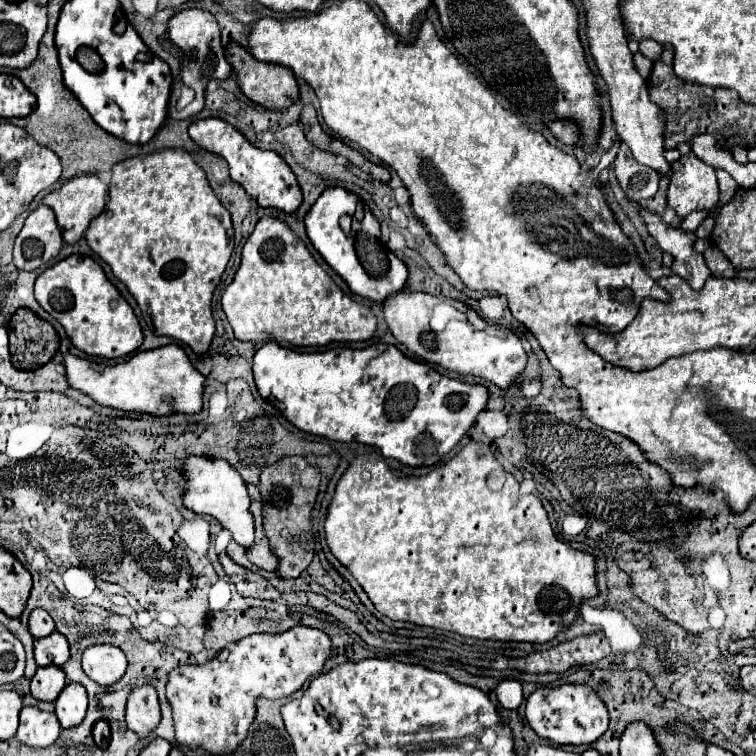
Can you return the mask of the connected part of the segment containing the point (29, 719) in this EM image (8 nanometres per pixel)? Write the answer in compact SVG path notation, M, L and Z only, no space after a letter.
M23 708L17 740L31 748L47 748L51 746L61 732L59 720L55 714L41 712L37 708Z

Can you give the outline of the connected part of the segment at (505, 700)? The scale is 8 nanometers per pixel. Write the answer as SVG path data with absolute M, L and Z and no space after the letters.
M503 680L503 682L497 686L497 700L501 702L503 708L515 710L515 708L523 702L521 682L517 682L517 680Z

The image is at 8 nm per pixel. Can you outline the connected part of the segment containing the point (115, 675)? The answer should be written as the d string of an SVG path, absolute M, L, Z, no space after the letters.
M101 644L83 652L83 672L103 688L109 688L119 682L125 670L127 658L117 646Z

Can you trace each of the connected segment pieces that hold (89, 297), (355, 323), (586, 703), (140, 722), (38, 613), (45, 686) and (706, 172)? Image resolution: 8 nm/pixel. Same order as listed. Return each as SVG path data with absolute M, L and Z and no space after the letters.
M73 254L55 266L49 266L35 282L35 298L41 308L65 328L73 346L87 356L121 358L135 352L143 342L143 332L133 308L107 280L101 266L89 256Z
M265 216L257 222L253 234L247 238L241 254L241 266L233 282L223 292L223 312L235 332L235 338L241 342L265 344L279 342L291 346L327 346L339 342L367 342L377 330L375 314L369 306L363 306L343 294L329 274L315 262L305 244L273 216Z
M565 684L559 688L539 688L527 698L525 718L539 738L557 744L591 744L609 724L609 714L597 692L589 686Z
M153 686L137 688L127 700L127 726L139 736L147 738L161 720L157 692Z
M37 608L37 610L33 610L31 616L29 616L29 632L31 632L31 636L33 636L35 640L45 638L45 636L49 636L51 632L55 632L55 622L53 622L53 618L51 618L45 610Z
M57 666L37 668L37 674L31 678L31 696L41 702L53 702L65 688L65 674Z
M681 156L671 164L667 206L675 210L679 218L691 212L709 212L719 202L719 186L715 168L699 160L697 156Z

